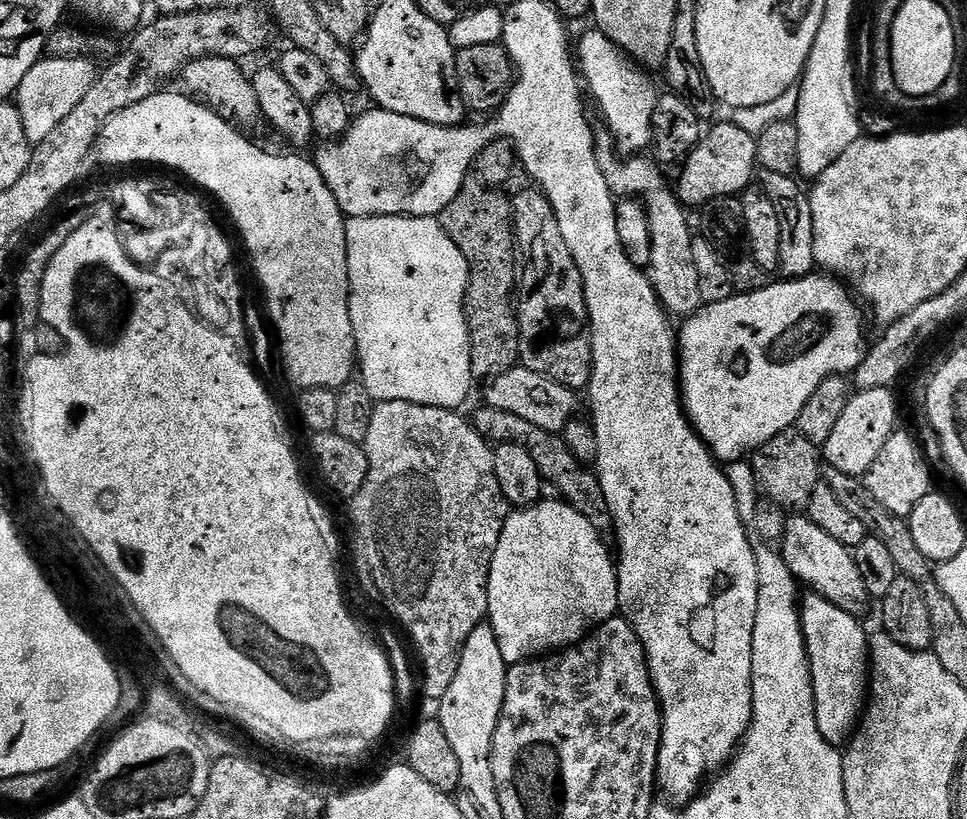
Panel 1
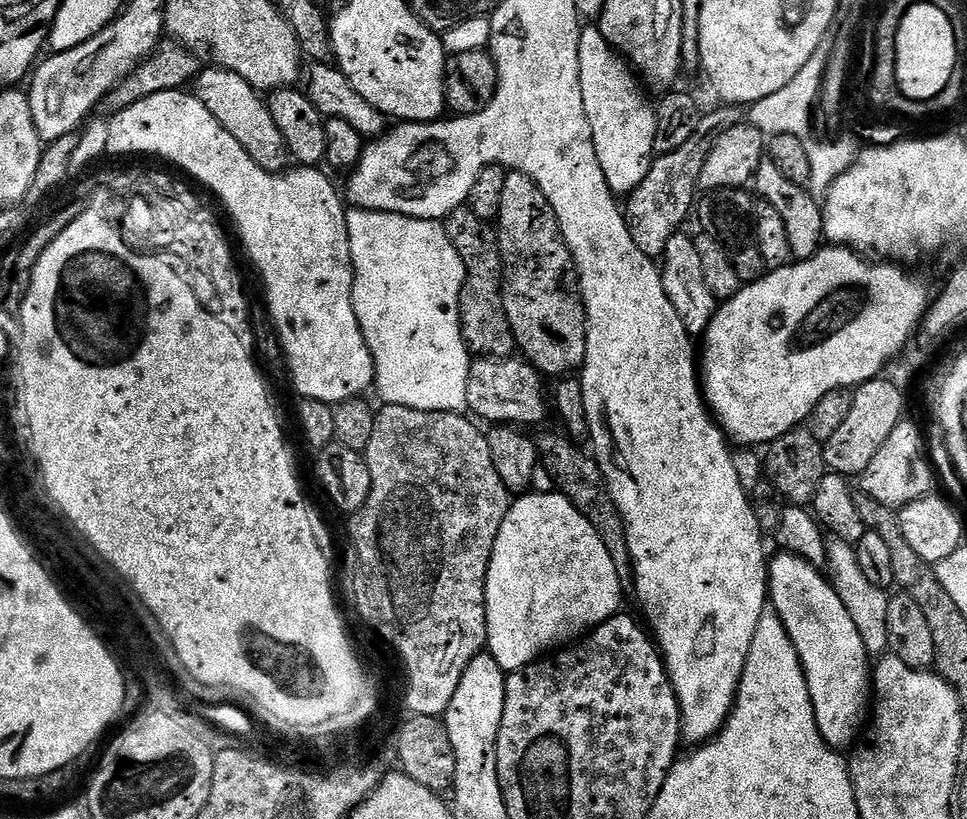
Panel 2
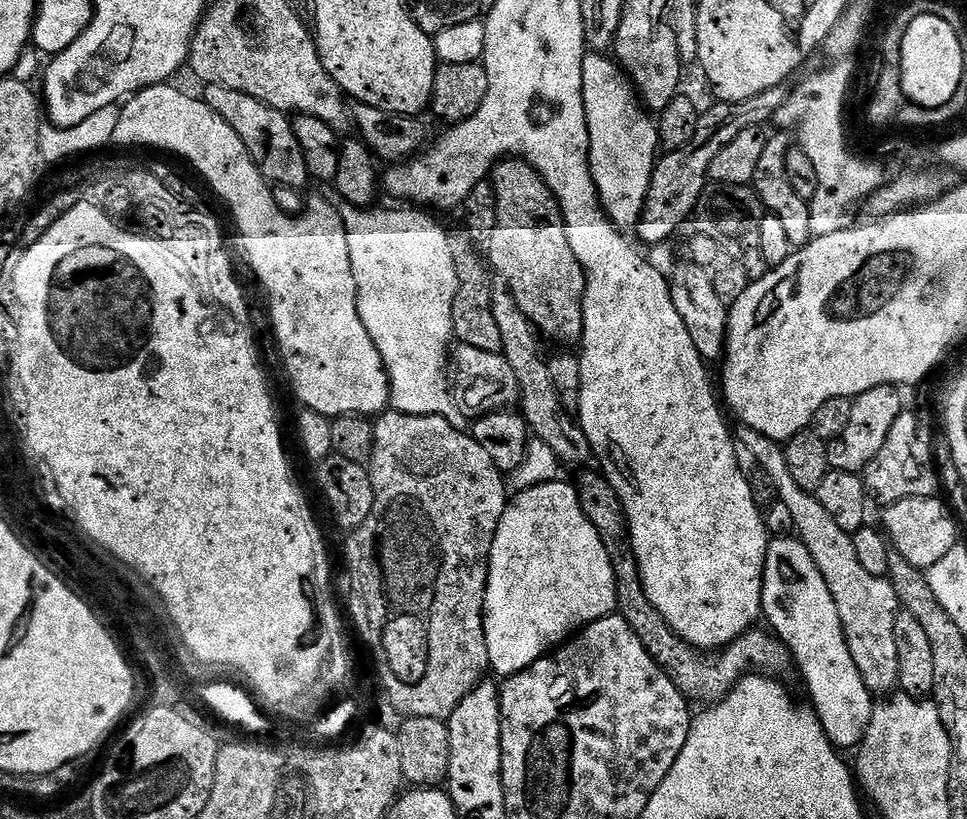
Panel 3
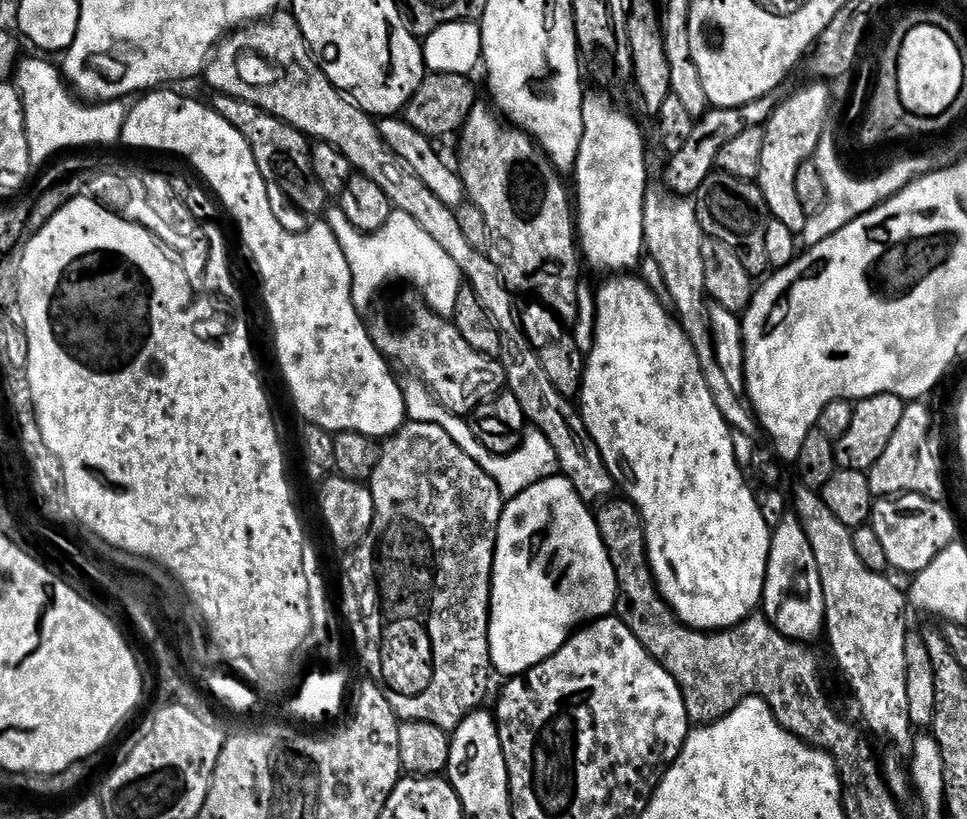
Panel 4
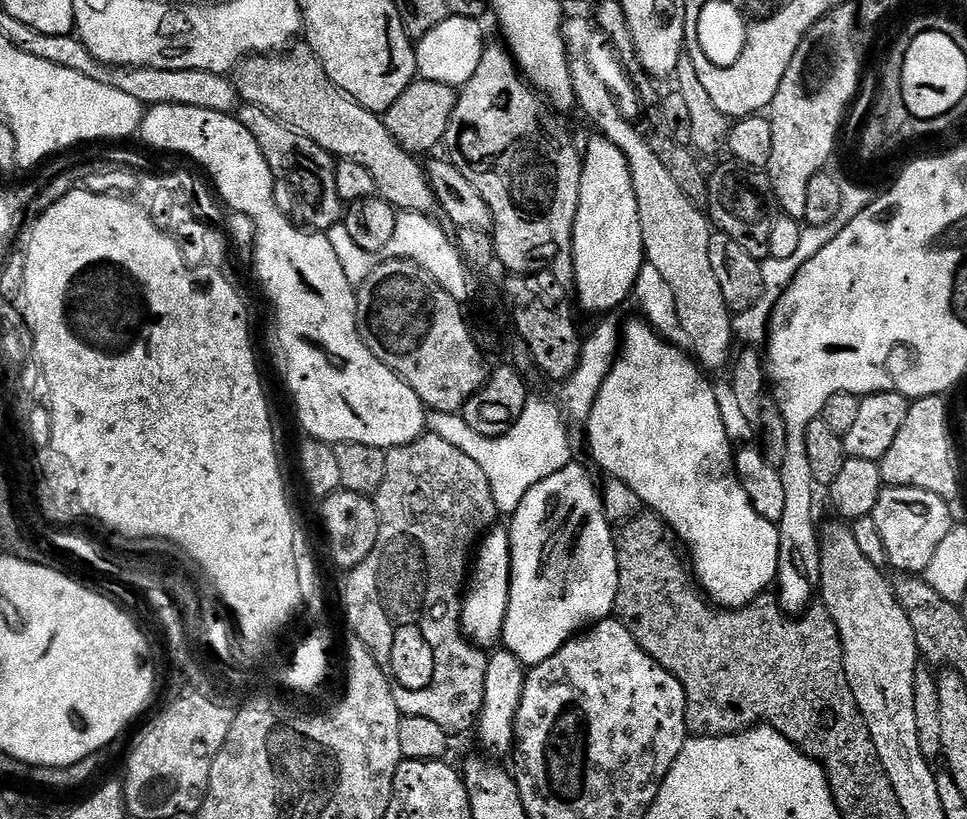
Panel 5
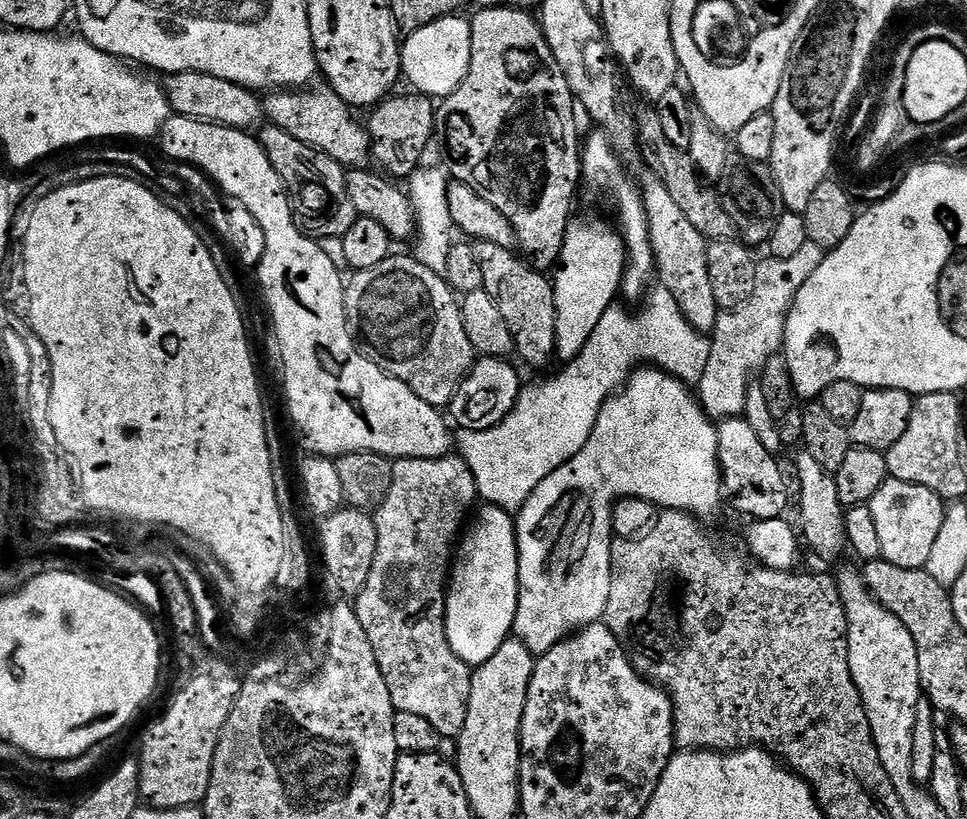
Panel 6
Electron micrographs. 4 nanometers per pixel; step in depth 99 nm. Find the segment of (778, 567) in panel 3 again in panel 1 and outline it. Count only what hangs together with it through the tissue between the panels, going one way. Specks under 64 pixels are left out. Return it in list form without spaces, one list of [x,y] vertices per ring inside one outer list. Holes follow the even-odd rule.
[[[815,594],[803,597],[800,621],[812,671],[818,730],[822,730],[822,738],[826,738],[826,742],[847,745],[856,735],[870,695],[869,633],[864,633],[857,617],[846,610],[838,610],[834,602],[826,602],[826,598]]]

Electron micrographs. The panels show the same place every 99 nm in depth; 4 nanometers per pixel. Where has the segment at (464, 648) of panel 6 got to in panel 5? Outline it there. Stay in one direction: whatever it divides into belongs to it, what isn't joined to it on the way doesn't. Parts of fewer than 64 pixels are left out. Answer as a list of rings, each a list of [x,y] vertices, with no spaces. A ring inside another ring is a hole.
[[[496,526],[479,541],[474,552],[474,567],[470,572],[470,583],[462,600],[460,626],[465,636],[477,646],[489,646],[504,635],[504,619],[508,613],[508,595],[512,585],[512,537],[507,527]]]

